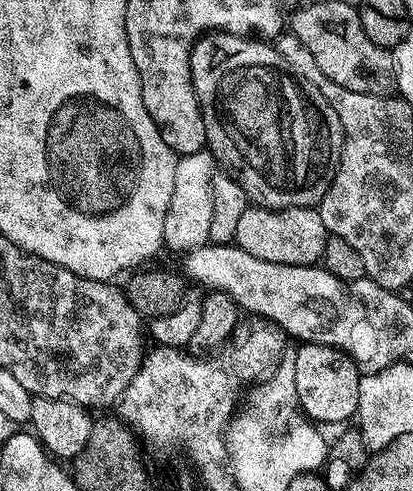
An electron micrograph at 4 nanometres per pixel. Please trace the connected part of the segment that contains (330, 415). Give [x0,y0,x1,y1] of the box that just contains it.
[295,343,360,424]

